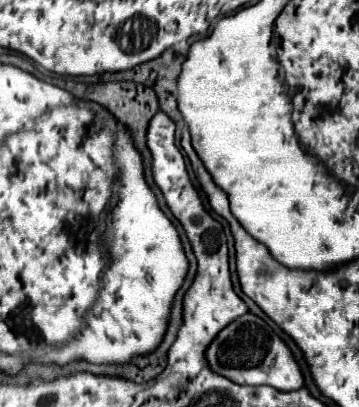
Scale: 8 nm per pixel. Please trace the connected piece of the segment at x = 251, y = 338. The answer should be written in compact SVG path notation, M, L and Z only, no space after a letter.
M244 314L236 318L232 324L228 324L224 330L220 330L218 336L212 340L212 344L206 348L204 356L212 372L226 376L236 384L248 386L264 384L276 390L298 390L304 384L302 372L296 360L292 358L292 352L278 336L278 328L254 314Z

